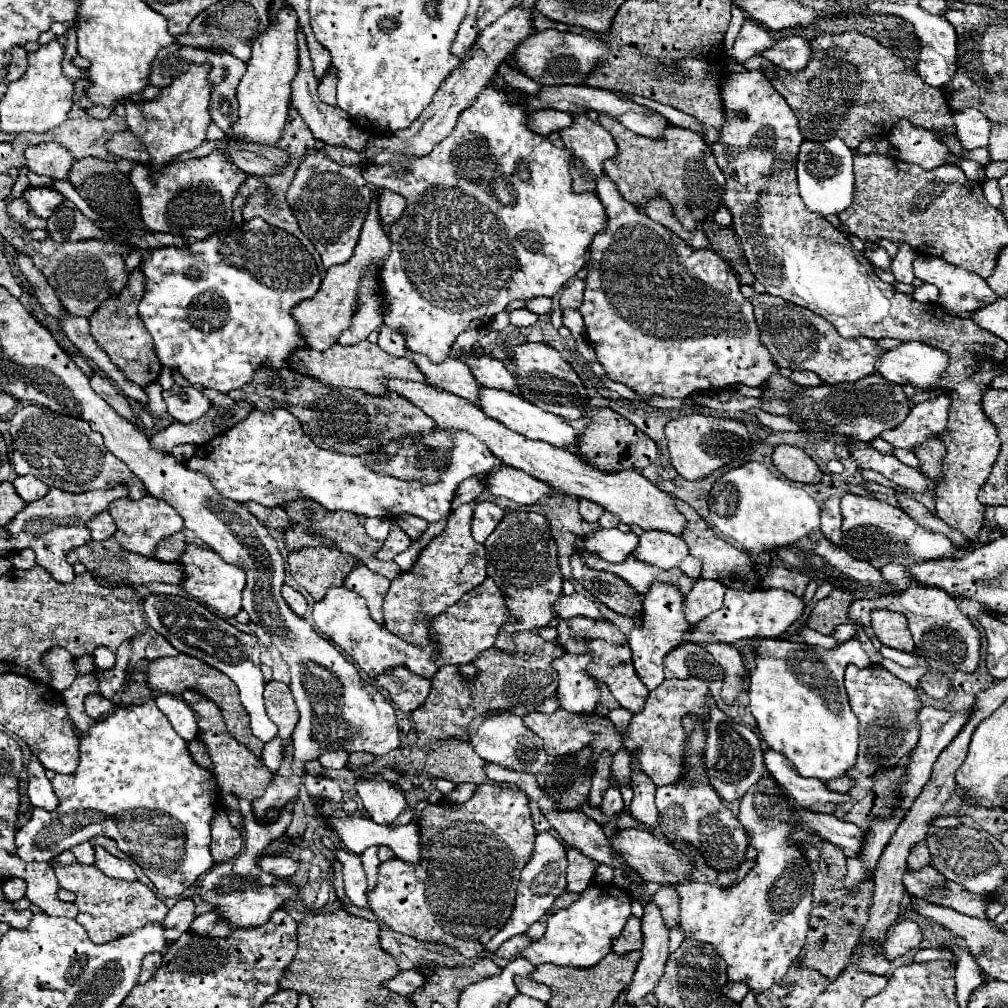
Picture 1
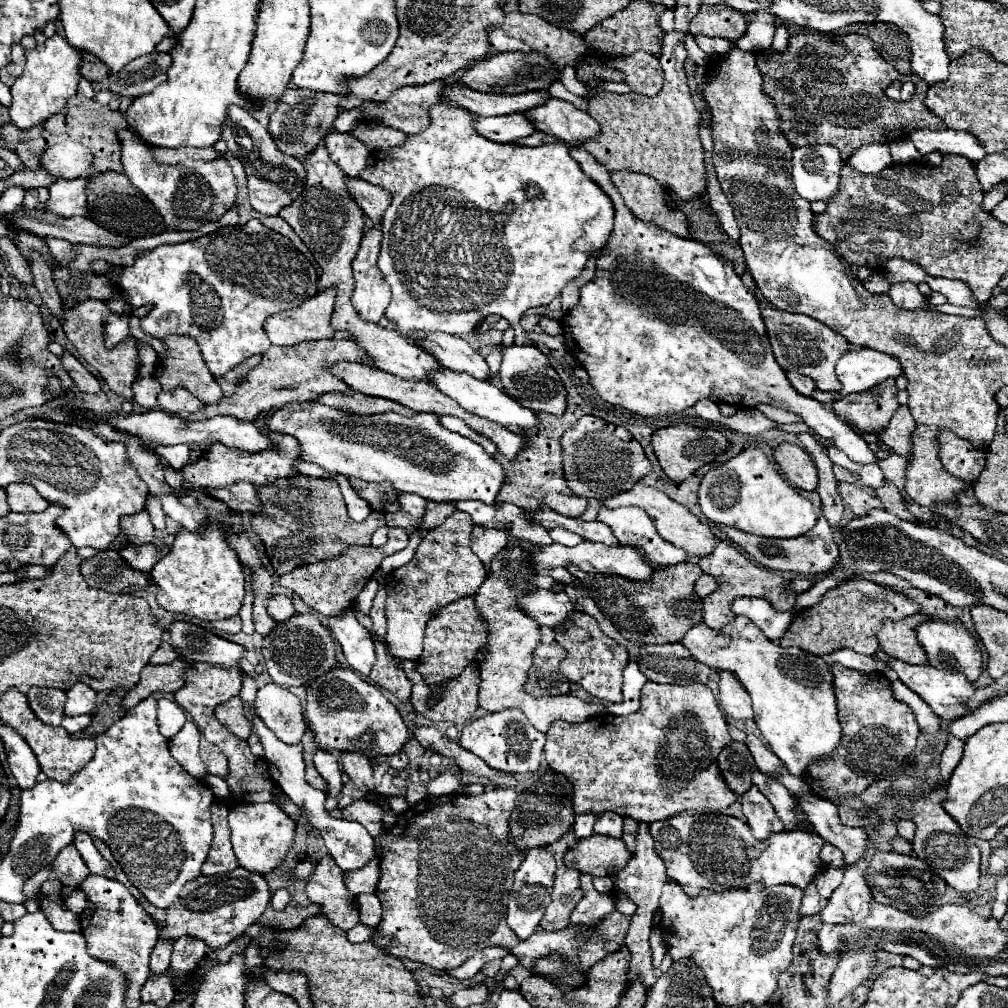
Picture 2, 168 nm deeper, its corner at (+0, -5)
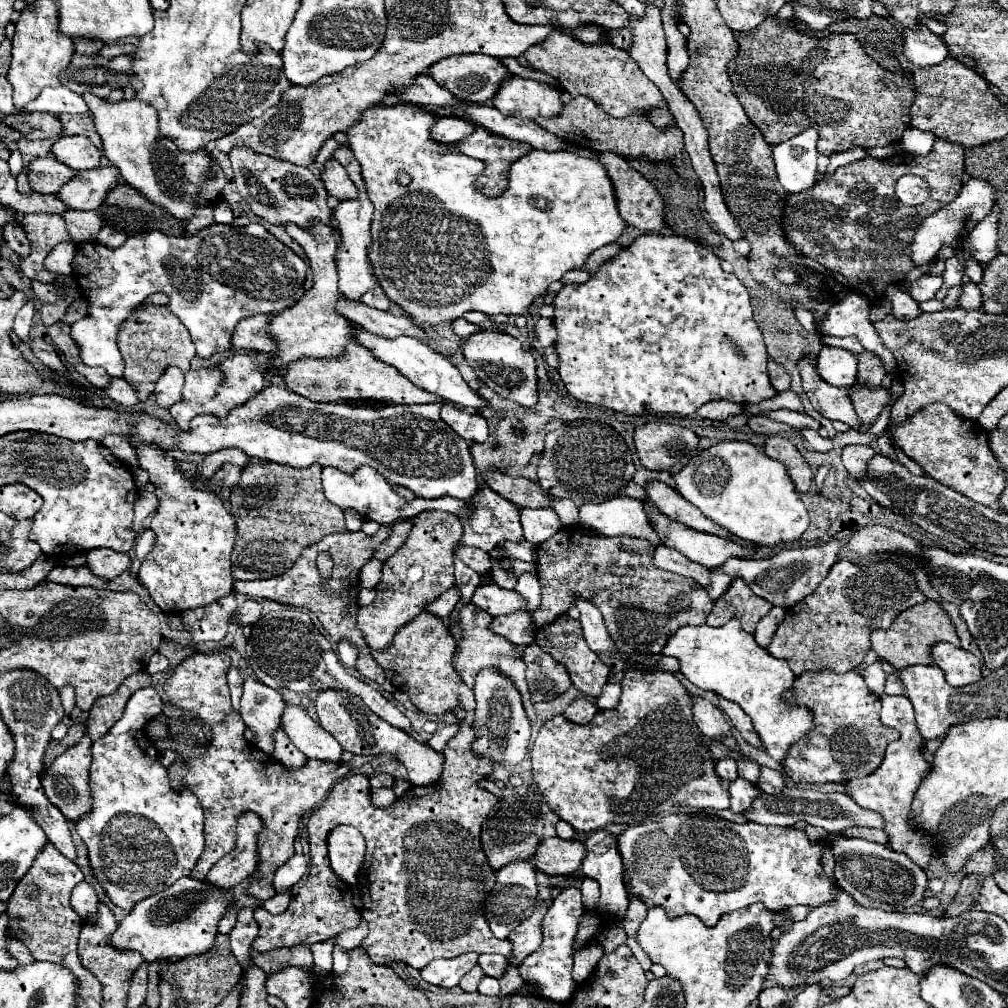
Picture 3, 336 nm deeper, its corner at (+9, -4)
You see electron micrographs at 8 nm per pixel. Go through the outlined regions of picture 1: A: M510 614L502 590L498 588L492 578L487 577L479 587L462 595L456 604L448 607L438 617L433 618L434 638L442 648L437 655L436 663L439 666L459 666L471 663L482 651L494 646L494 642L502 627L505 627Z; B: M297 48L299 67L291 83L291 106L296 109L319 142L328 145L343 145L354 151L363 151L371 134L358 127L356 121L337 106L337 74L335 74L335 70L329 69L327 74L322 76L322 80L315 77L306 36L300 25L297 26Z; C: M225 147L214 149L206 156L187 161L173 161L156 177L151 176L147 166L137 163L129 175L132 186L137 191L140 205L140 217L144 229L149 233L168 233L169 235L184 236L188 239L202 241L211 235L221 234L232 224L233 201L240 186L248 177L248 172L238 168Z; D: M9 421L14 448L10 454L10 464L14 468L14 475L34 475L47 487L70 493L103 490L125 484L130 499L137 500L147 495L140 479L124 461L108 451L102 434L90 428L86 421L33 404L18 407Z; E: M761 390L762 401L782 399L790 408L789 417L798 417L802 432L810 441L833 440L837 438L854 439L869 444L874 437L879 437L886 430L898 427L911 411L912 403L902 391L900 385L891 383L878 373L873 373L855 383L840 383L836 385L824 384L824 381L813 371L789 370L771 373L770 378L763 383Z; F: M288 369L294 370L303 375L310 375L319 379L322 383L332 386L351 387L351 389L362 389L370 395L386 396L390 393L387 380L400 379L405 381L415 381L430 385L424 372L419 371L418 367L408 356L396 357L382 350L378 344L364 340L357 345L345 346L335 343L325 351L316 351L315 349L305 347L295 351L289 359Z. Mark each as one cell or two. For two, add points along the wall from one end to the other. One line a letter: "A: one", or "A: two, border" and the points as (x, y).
A: one
B: two, border (319, 80), (316, 87), (318, 97), (324, 102), (336, 106)
C: one
D: one
E: two, border (786, 373), (789, 378), (804, 386), (823, 384)
F: one

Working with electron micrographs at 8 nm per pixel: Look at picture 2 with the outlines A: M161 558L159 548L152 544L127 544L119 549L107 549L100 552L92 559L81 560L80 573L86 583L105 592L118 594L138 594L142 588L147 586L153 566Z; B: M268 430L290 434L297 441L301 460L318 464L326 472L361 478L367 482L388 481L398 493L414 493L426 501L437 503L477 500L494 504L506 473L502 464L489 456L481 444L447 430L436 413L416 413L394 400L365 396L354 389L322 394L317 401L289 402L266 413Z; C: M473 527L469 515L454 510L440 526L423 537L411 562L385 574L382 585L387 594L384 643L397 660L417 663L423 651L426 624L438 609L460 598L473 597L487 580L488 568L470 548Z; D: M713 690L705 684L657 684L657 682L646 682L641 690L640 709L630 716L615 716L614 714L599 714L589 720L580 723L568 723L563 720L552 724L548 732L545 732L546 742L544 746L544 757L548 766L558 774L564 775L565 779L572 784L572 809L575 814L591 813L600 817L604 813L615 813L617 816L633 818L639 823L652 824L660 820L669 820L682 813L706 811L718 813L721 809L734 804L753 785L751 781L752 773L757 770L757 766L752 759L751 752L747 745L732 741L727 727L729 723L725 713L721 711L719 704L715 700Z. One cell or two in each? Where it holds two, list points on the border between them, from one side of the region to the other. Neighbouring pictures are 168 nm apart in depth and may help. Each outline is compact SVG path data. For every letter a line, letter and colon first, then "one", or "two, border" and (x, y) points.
A: two, border (119, 549), (119, 556), (125, 563), (136, 570), (148, 573)
B: two, border (317, 401), (359, 413), (396, 411), (406, 416), (416, 413)
C: one
D: two, border (732, 742), (717, 756), (717, 765), (725, 783), (739, 797)

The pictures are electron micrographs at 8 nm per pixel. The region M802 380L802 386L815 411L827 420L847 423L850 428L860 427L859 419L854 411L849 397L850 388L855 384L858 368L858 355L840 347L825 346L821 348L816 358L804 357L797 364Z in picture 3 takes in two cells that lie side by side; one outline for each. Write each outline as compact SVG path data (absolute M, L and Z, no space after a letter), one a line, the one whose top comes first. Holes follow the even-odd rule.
M825 346L816 357L816 370L834 387L850 389L856 382L858 368L858 355L844 348Z
M804 357L797 364L802 386L815 411L827 420L847 423L850 428L860 427L859 419L849 397L849 389L834 387L822 379L816 370L816 358Z

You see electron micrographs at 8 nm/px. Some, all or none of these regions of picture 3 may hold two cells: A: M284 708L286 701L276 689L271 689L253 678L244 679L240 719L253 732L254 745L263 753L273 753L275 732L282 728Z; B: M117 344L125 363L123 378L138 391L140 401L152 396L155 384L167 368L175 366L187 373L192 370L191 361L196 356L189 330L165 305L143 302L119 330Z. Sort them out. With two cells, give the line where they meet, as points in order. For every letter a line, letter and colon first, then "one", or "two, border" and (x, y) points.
A: one
B: one

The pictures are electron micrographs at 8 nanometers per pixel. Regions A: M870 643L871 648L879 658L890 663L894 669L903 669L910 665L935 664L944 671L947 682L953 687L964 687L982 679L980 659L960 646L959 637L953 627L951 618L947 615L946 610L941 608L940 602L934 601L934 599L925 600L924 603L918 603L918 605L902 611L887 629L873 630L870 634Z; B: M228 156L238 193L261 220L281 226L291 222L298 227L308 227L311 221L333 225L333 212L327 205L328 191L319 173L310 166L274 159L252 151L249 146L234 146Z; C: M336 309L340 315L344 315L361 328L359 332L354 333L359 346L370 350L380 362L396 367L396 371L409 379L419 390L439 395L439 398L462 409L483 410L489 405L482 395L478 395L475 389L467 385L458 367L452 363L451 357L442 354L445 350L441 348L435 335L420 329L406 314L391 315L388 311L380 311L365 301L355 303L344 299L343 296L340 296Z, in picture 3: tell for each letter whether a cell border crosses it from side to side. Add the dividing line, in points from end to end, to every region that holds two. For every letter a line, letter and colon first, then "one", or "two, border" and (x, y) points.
A: two, border (959, 646), (952, 642), (937, 642), (930, 649), (933, 663)
B: one
C: two, border (361, 329), (368, 330), (374, 334), (384, 335), (387, 338), (409, 335), (441, 352)

